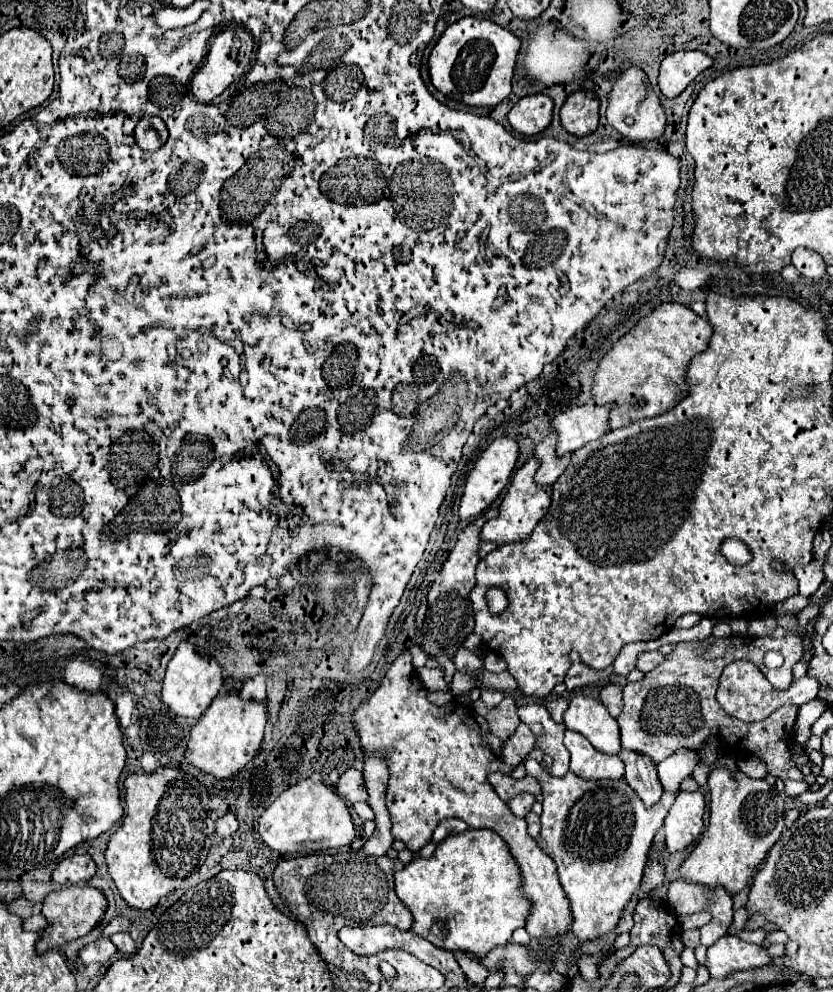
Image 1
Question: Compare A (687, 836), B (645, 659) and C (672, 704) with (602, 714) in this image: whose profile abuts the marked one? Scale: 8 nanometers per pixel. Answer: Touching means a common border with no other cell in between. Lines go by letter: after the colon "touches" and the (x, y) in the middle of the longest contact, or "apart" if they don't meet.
A: apart
B: apart
C: touches (619, 732)

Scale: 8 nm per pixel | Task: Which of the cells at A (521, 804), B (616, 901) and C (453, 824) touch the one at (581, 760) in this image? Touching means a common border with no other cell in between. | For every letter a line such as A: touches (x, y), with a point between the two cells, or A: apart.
A: apart
B: touches (593, 780)
C: apart

